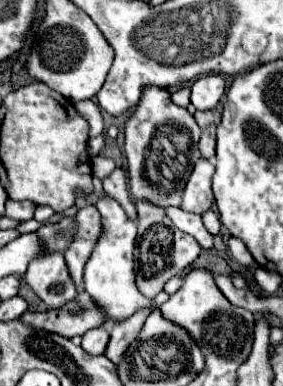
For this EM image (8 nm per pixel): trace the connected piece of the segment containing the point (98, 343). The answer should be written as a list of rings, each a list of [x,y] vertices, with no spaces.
[[[95,327],[93,331],[87,331],[83,335],[83,343],[81,347],[89,353],[89,355],[103,355],[105,347],[109,341],[109,331],[107,327]]]

